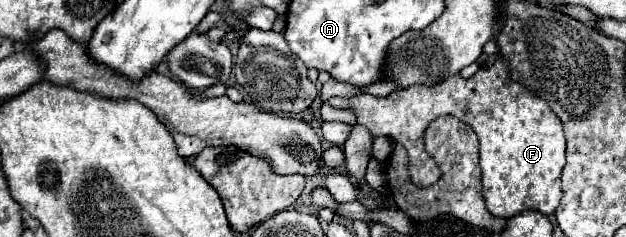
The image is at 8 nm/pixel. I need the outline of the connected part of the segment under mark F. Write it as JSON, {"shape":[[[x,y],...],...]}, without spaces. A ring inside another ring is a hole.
{"shape":[[[498,58],[490,68],[480,68],[468,80],[460,74],[452,74],[448,80],[442,80],[432,88],[412,86],[396,90],[386,98],[370,94],[330,98],[328,104],[332,108],[352,110],[358,124],[366,126],[376,138],[386,136],[404,144],[408,152],[408,174],[418,188],[432,186],[440,178],[434,158],[430,158],[422,146],[426,126],[438,116],[452,114],[466,122],[478,136],[484,200],[492,216],[512,218],[522,210],[538,210],[550,216],[560,204],[560,174],[566,164],[562,124],[540,96],[534,96],[528,88],[510,78],[506,58]]]}

